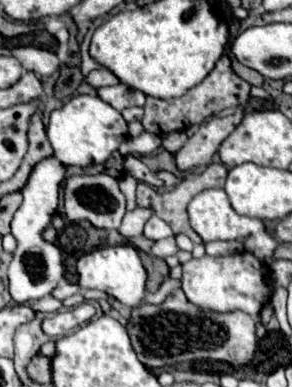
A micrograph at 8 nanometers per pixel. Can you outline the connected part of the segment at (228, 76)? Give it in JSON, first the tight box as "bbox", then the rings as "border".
{"bbox":[142,54,250,136],"border":[[[224,54],[220,56],[220,60],[216,62],[214,70],[192,90],[188,90],[184,96],[180,98],[172,98],[172,100],[160,100],[160,98],[146,98],[146,106],[144,106],[144,118],[142,124],[146,128],[146,132],[156,134],[156,136],[164,136],[168,132],[176,132],[176,130],[184,130],[192,124],[200,124],[204,118],[212,116],[214,112],[220,112],[224,108],[230,106],[246,106],[250,98],[250,84],[244,82],[242,78],[238,78],[232,68],[230,68],[230,58]]]}

